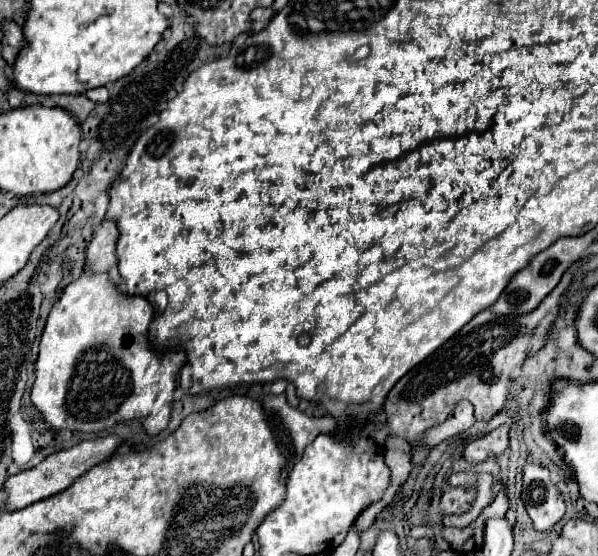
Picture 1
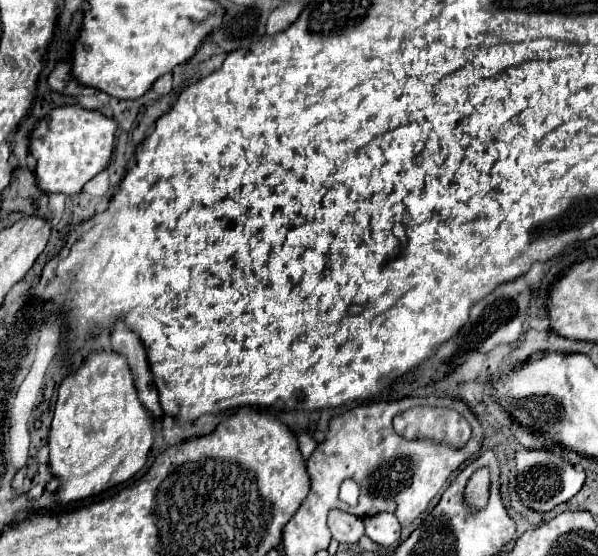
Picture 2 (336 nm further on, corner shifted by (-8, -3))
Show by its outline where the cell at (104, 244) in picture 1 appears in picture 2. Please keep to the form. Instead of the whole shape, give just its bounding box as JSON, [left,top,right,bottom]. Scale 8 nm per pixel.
[111,321,163,419]

